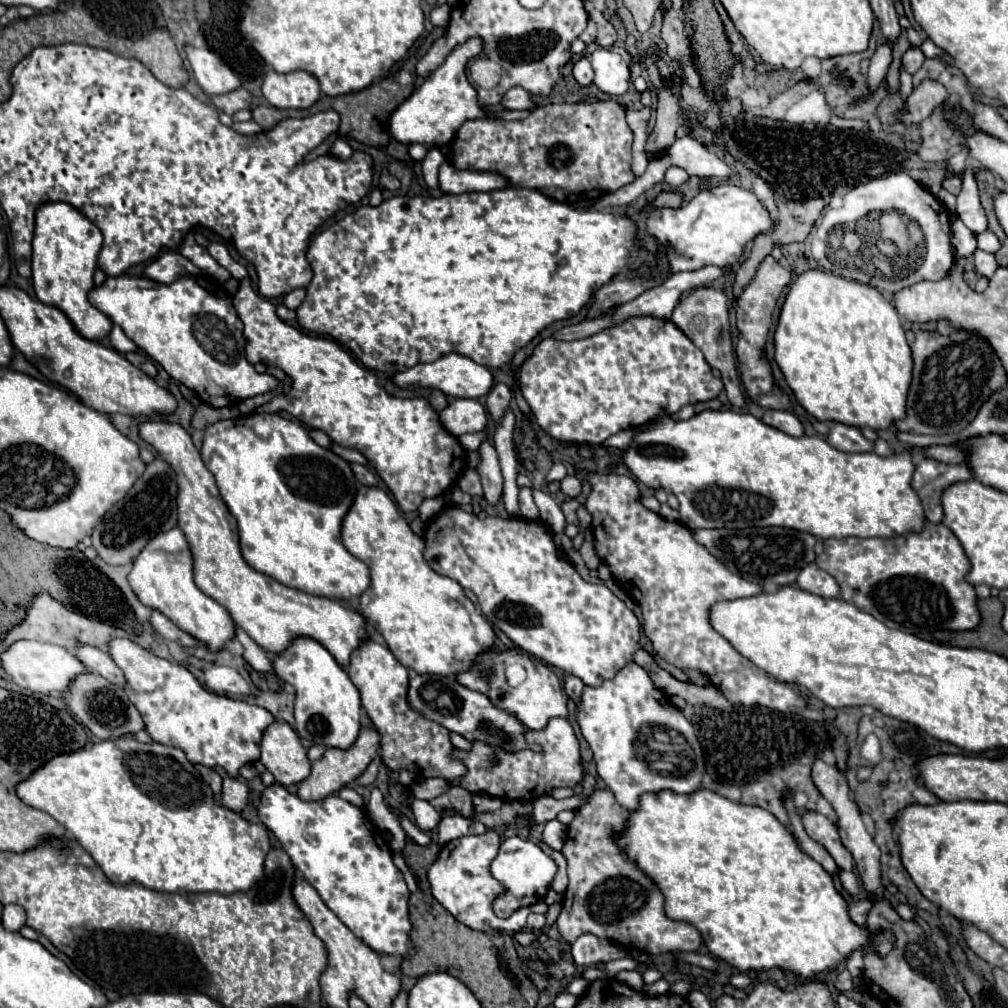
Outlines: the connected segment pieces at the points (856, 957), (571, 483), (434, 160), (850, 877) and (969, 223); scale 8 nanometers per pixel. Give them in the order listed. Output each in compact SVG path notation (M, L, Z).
M859 950L847 960L847 970L849 970L853 976L861 976L861 972L863 972L863 956L861 956Z
M568 475L560 482L560 489L570 498L574 498L581 493L582 482L576 476Z
M432 148L421 162L422 173L430 188L438 187L438 170L446 158L438 148Z
M841 872L841 884L843 888L851 894L851 896L857 896L861 892L861 886L859 886L859 878L855 872Z
M969 164L965 168L965 172L961 174L963 188L957 196L957 216L975 234L987 230L987 216L979 202L979 188L977 188L977 178L975 178L977 172L979 172L977 164Z

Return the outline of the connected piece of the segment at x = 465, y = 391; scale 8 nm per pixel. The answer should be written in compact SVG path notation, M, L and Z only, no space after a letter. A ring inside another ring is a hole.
M447 354L435 362L429 364L417 364L405 372L395 374L395 384L401 388L415 388L415 386L431 386L437 390L443 390L447 396L453 398L479 398L489 394L491 386L493 386L493 376L489 372L489 368L473 362L467 356L461 354Z

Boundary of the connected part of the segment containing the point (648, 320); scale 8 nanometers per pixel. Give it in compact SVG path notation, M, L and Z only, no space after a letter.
M643 316L643 318L629 318L623 324L615 326L615 328L607 328L595 336L583 338L583 340L573 340L573 342L559 342L555 338L545 338L535 350L533 354L525 360L525 364L519 370L519 388L537 420L537 424L549 432L551 436L555 436L561 442L577 442L577 444L601 444L603 440L607 440L609 436L617 434L619 430L627 430L627 428L637 428L643 426L645 422L661 416L661 412L667 414L675 414L679 412L683 406L687 404L697 404L697 402L707 402L717 398L717 394L723 390L723 382L721 378L715 378L711 374L711 366L705 362L705 356L701 354L701 350L697 350L697 346L671 322L671 320L659 320L659 318L651 318L651 316Z

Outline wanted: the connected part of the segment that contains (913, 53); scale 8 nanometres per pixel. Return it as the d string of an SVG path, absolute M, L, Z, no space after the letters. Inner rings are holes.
M909 48L905 52L905 56L903 56L903 66L907 68L909 74L915 74L921 68L923 60L925 60L925 56L923 56L923 52L919 48Z

